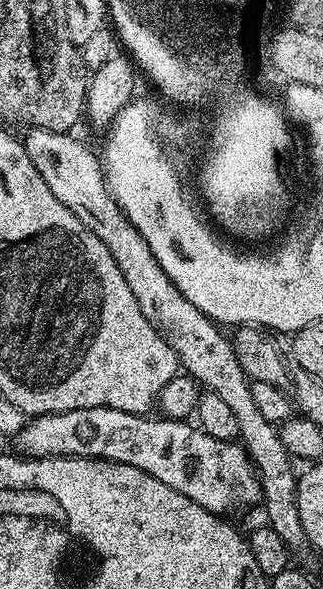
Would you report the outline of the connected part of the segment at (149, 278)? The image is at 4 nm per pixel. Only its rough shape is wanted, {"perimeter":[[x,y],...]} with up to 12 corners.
{"perimeter":[[31,128],[48,191],[116,259],[179,366],[236,415],[265,520],[307,548],[299,474],[233,340],[164,275],[95,150]]}

